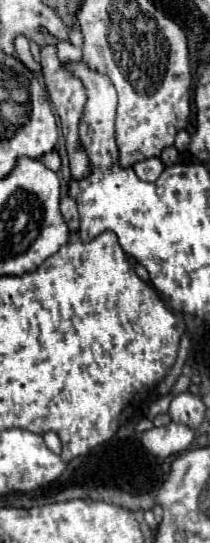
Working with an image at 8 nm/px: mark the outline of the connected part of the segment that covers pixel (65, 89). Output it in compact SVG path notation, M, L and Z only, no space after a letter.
M43 47L41 49L41 69L43 69L43 77L45 77L45 85L47 85L47 91L49 91L49 97L51 97L51 103L55 105L59 117L61 117L61 131L63 131L63 137L67 141L67 153L69 153L69 163L71 163L71 175L75 179L87 175L87 155L81 151L81 143L79 143L79 133L77 133L77 125L79 125L79 119L83 115L83 107L85 107L85 89L81 85L79 79L71 77L63 67L61 67L61 61L57 59L57 49L55 47Z

